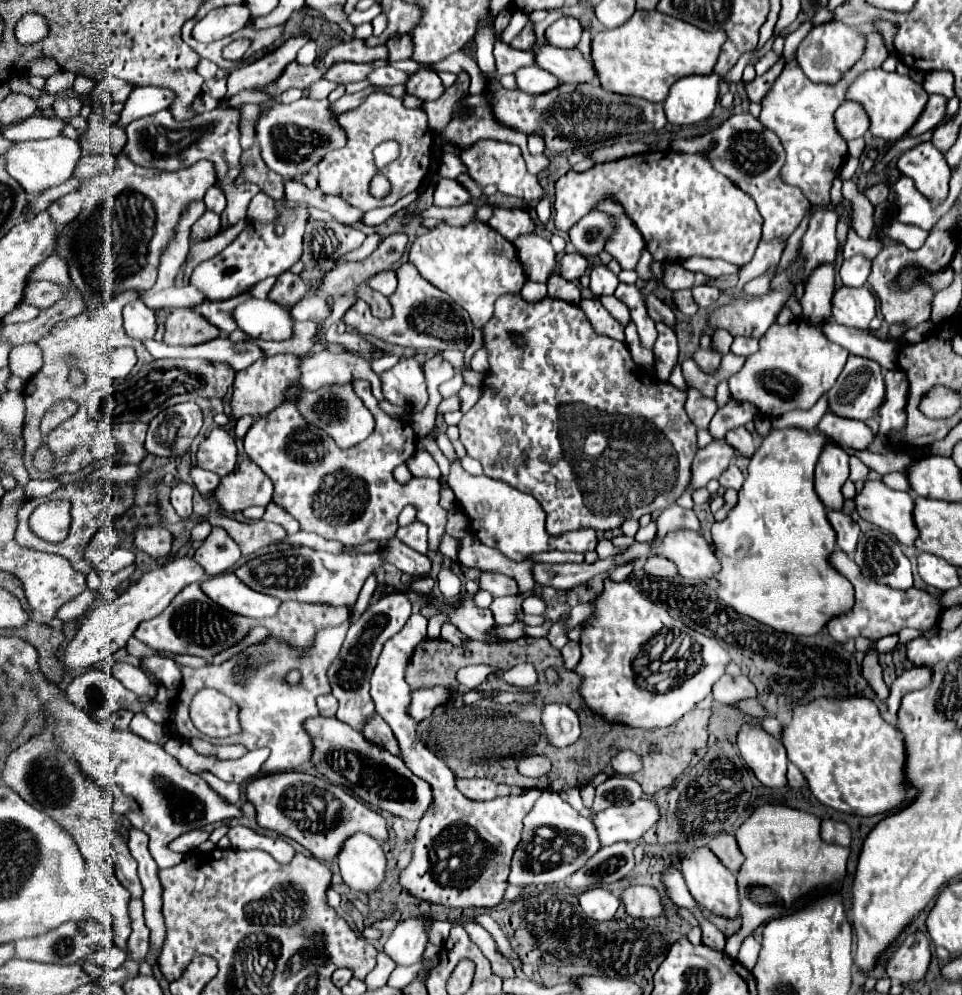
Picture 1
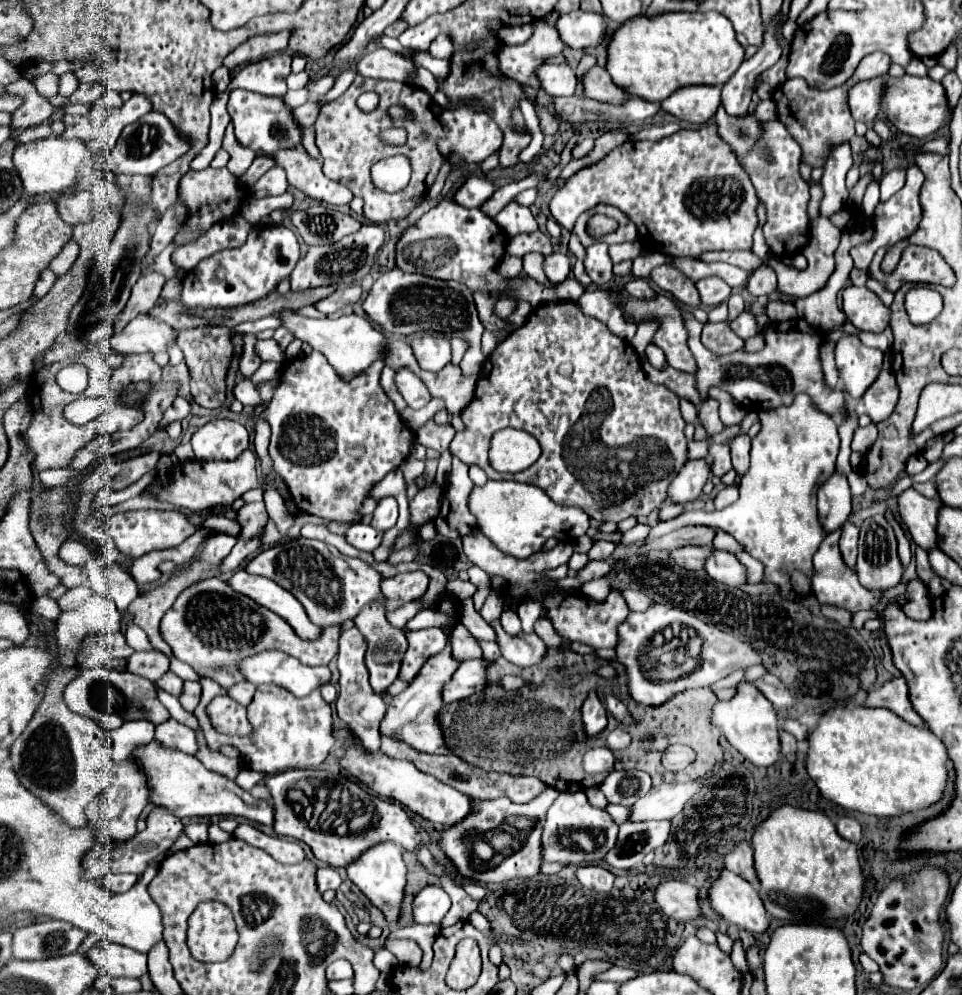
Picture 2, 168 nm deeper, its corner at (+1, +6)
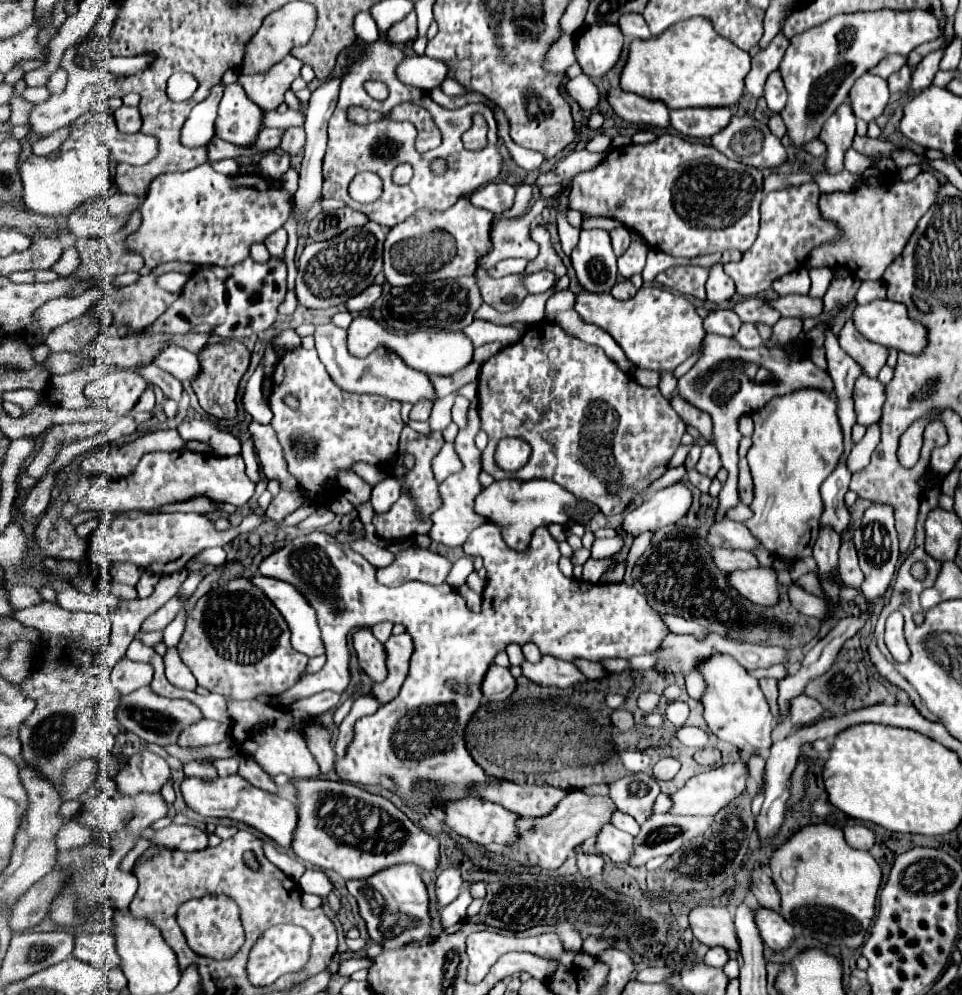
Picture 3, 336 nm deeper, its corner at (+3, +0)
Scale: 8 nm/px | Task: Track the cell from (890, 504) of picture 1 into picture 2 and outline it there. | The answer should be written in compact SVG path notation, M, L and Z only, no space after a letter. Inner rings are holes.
M912 487L898 495L900 519L912 541L922 549L936 547L936 513L940 505L942 501L928 499Z

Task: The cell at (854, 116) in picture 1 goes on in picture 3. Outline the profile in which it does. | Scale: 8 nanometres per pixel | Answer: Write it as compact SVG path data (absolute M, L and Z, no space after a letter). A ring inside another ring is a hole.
M872 73L860 77L860 81L856 81L856 85L850 89L852 109L856 117L864 121L872 121L880 117L884 113L888 99L890 99L890 91L886 79Z

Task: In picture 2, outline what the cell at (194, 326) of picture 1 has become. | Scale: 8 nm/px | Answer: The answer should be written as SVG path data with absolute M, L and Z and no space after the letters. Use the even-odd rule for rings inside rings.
M204 325L194 329L182 329L178 331L176 345L184 353L184 361L190 369L190 385L192 385L192 397L200 407L206 409L218 409L224 403L224 391L226 391L226 369L232 357L232 343L230 343L230 329L224 325Z

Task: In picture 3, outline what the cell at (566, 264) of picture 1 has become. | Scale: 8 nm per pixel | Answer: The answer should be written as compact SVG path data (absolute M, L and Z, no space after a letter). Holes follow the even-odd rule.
M534 271L534 273L522 273L522 285L526 287L528 293L544 293L552 287L554 283L554 273L552 271Z

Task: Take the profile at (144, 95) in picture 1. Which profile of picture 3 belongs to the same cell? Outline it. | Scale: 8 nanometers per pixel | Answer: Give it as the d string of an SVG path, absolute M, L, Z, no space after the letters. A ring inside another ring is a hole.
M122 105L120 109L114 111L114 115L116 115L116 125L118 125L120 131L124 131L124 133L136 133L136 131L140 131L142 117L140 117L138 107Z

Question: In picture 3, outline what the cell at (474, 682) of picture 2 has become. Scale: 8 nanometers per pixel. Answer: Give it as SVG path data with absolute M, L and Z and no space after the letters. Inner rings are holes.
M492 665L484 677L484 697L486 701L504 701L516 691L516 679L504 667Z

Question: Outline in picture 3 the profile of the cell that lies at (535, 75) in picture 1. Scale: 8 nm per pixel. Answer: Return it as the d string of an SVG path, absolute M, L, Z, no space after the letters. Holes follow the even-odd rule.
M584 73L566 83L566 93L572 99L576 99L580 103L580 107L586 109L586 111L594 111L598 107L600 99L602 99L600 89Z

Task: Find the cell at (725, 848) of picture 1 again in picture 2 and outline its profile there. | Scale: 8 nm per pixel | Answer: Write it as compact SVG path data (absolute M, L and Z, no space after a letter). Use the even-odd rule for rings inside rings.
M740 841L732 851L724 855L724 867L734 871L736 875L744 877L748 883L758 883L754 875L754 859L752 859L752 847L746 841Z

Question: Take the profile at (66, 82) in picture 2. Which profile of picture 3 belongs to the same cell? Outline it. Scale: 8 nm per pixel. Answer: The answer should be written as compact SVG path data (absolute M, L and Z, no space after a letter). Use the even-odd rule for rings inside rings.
M58 67L58 69L50 75L46 87L48 91L52 91L52 93L60 93L60 91L64 91L66 81L68 81L68 73L66 73L62 67Z

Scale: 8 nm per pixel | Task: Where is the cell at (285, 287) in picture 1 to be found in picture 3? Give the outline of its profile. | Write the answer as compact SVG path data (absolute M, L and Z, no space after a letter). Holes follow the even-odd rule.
M368 221L364 227L350 227L330 241L308 243L300 255L296 279L296 295L300 305L310 309L344 305L344 301L356 297L372 285L376 275L382 271L382 245L386 233L386 227Z

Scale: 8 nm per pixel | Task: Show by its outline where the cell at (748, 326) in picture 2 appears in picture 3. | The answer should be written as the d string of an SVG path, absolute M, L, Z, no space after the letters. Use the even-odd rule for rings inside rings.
M730 309L710 311L708 317L704 319L706 333L720 333L720 335L726 335L726 337L736 335L740 325L742 325L740 317L734 311L730 311Z

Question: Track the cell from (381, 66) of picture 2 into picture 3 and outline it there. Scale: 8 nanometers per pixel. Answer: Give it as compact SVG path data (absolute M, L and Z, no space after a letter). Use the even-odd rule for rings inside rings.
M408 57L398 67L400 81L406 81L406 85L420 87L424 91L430 91L434 87L440 87L448 79L450 67L444 59L432 59L432 57Z

